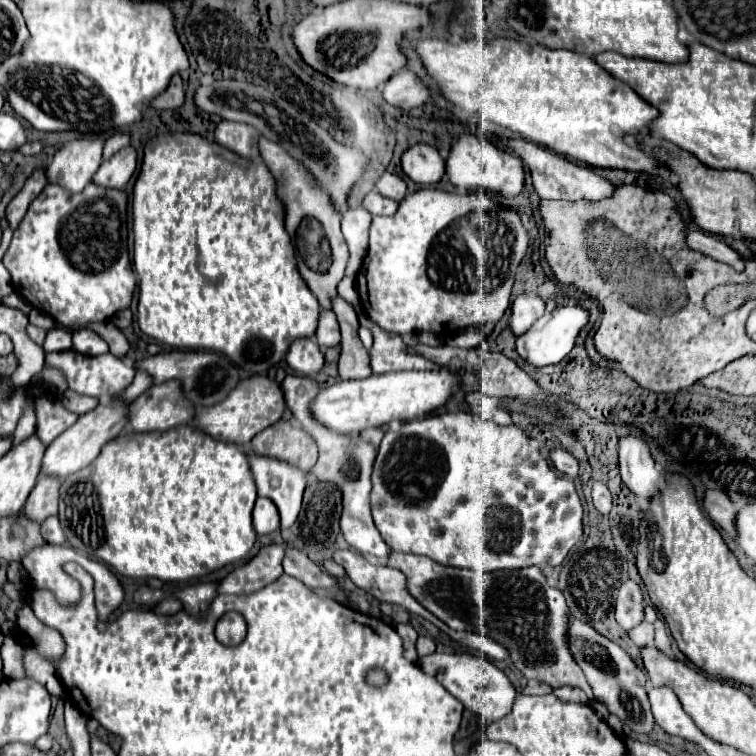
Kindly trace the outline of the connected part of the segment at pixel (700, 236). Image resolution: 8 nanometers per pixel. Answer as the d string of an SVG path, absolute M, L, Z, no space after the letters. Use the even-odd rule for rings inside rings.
M692 229L688 233L688 245L692 249L702 251L708 257L714 257L718 261L724 261L728 265L734 265L736 271L742 271L744 269L742 257L734 249L730 249L724 241L720 241L718 237L714 237L714 235L708 235L708 233L700 231L700 229Z

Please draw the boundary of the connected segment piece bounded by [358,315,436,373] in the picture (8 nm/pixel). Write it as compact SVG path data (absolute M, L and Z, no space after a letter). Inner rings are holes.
M360 315L360 325L372 329L374 347L370 349L370 365L374 373L390 373L390 371L410 371L410 369L436 369L436 363L404 351L404 343L400 335L388 333L380 329L370 317Z

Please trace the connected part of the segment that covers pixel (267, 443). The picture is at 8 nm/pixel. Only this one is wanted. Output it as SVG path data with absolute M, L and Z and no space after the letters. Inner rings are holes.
M280 419L276 425L260 431L252 439L252 451L258 455L282 459L306 473L318 459L316 441L304 429L300 429L300 425L286 419Z

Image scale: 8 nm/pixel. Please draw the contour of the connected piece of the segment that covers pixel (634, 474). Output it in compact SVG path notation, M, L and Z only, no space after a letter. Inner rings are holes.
M626 435L618 443L622 481L642 499L648 501L658 493L662 473L654 467L648 443L642 437Z

